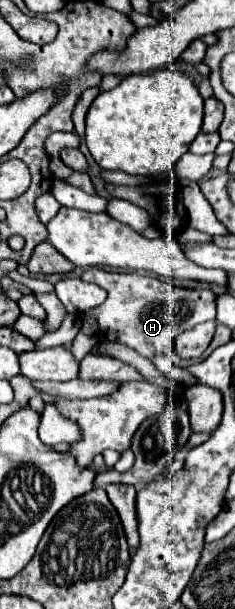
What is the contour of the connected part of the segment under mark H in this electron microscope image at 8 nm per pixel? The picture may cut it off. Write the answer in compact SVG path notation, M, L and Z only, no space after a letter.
M89 268L83 272L81 280L93 282L107 290L107 300L91 312L85 312L85 316L95 316L101 332L117 332L121 344L137 350L145 358L169 354L177 334L197 326L199 322L215 320L215 294L207 288L179 288L167 280L135 272L117 274L101 268Z

